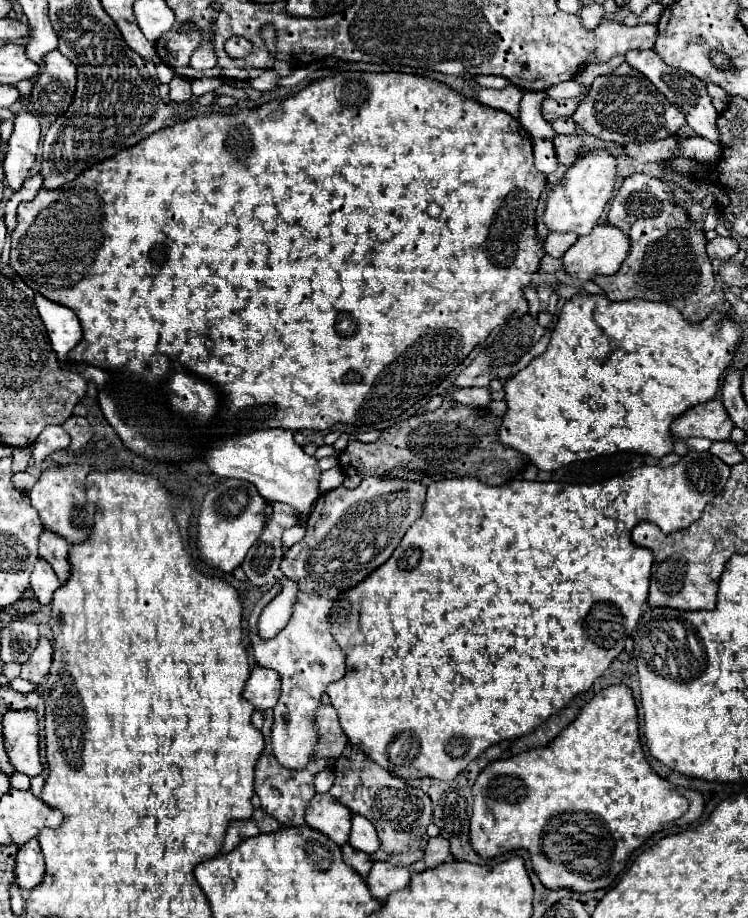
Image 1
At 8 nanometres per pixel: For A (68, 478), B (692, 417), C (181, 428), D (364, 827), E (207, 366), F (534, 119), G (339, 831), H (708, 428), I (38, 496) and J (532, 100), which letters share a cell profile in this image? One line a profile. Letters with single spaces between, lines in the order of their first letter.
A I
B H
C E
D
F J
G

